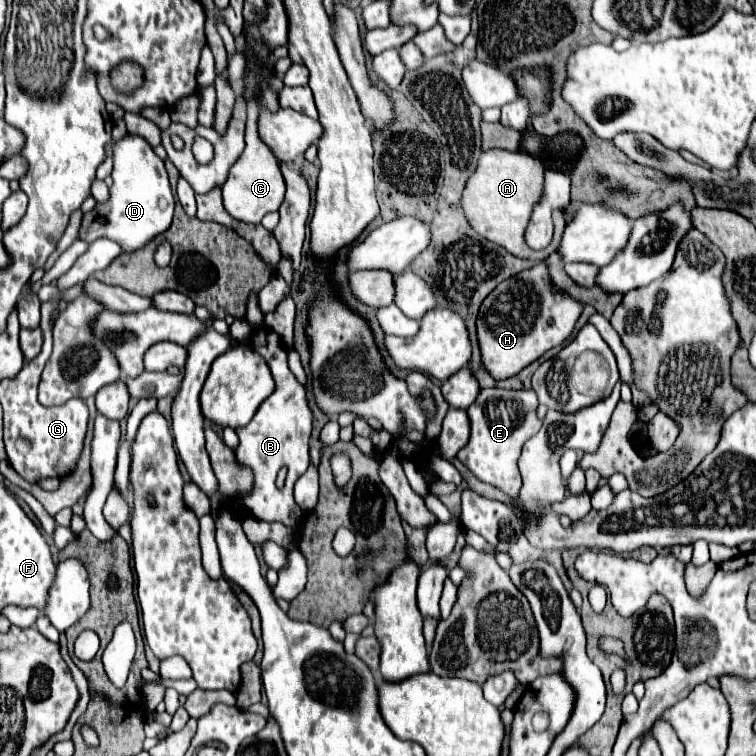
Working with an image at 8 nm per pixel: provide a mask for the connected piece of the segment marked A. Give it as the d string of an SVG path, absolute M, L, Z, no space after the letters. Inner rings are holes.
M501 148L487 150L479 158L479 166L475 174L469 178L463 192L465 216L481 236L491 238L491 242L497 242L511 254L529 260L545 260L549 254L559 250L567 222L563 218L563 210L553 210L553 224L555 224L553 242L545 250L531 250L527 246L525 230L535 210L535 204L539 204L539 200L543 198L543 182L545 182L545 166L539 158L525 152L509 152Z

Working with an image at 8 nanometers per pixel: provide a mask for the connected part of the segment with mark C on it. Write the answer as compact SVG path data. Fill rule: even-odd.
M255 100L247 102L247 128L245 128L245 150L237 158L237 162L229 170L229 178L225 186L221 188L223 192L223 204L225 210L241 222L251 222L259 224L261 218L269 212L279 210L283 196L285 196L285 182L279 170L279 162L273 156L273 152L261 142L259 132L257 132L257 118L259 118L259 104Z

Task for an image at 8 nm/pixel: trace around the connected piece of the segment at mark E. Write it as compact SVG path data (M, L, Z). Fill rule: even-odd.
M481 390L477 402L467 408L471 420L471 438L467 446L459 450L459 462L465 464L477 480L503 490L507 496L517 494L521 488L521 476L517 470L521 448L541 428L541 420L535 416L535 410L537 396L533 394L533 390Z

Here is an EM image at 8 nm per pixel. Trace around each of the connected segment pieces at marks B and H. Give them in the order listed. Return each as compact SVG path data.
M265 324L257 326L251 334L251 346L267 360L271 374L275 378L275 392L259 406L252 420L244 427L237 428L236 434L239 436L239 446L235 448L235 460L241 466L247 466L253 470L253 490L249 494L235 494L233 500L225 500L227 508L231 510L231 514L235 516L247 516L247 512L253 518L265 520L265 522L281 522L285 526L297 526L301 522L301 508L297 506L295 498L293 498L293 486L297 482L299 476L303 476L311 464L309 458L309 436L311 436L311 422L313 422L313 414L307 406L307 398L305 398L305 386L295 378L295 374L289 370L287 366L287 348L283 346L281 338Z
M545 262L535 264L517 276L503 280L481 304L477 336L483 354L483 366L495 380L519 374L547 350L563 344L583 312L583 302L553 286Z

